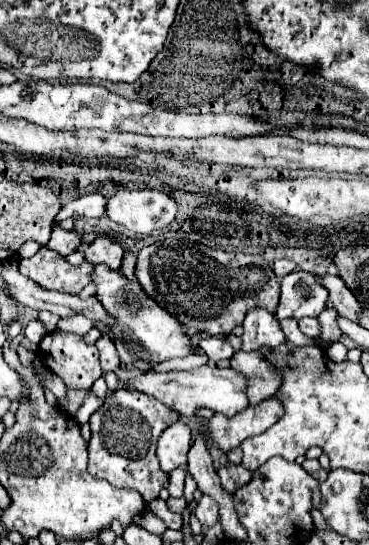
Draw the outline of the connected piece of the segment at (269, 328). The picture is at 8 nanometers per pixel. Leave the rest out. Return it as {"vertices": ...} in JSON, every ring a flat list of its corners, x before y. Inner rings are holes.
{"vertices":[[253,309,247,313,245,321,243,321,243,351,257,351,261,345,267,347,275,347,281,341,285,341,285,335,279,327,279,321,265,309]]}

